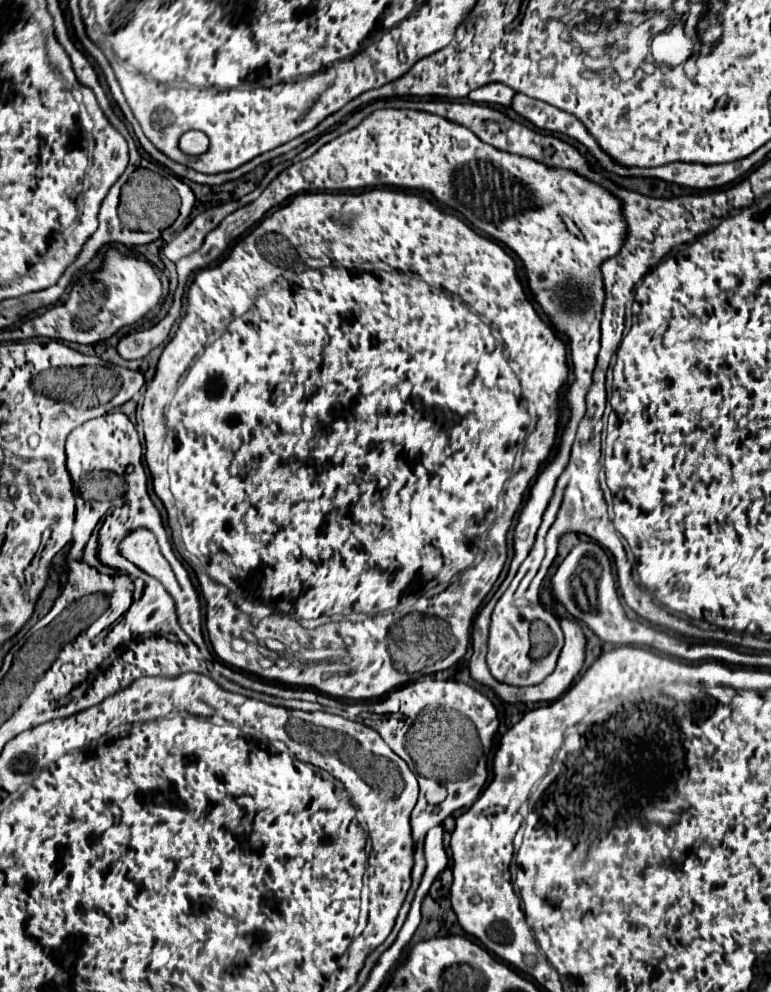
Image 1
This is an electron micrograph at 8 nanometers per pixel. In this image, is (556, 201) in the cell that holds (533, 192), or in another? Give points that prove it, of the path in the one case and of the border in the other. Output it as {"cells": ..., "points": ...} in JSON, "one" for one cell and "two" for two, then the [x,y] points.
{"cells":"one","points":[[548,196]]}

